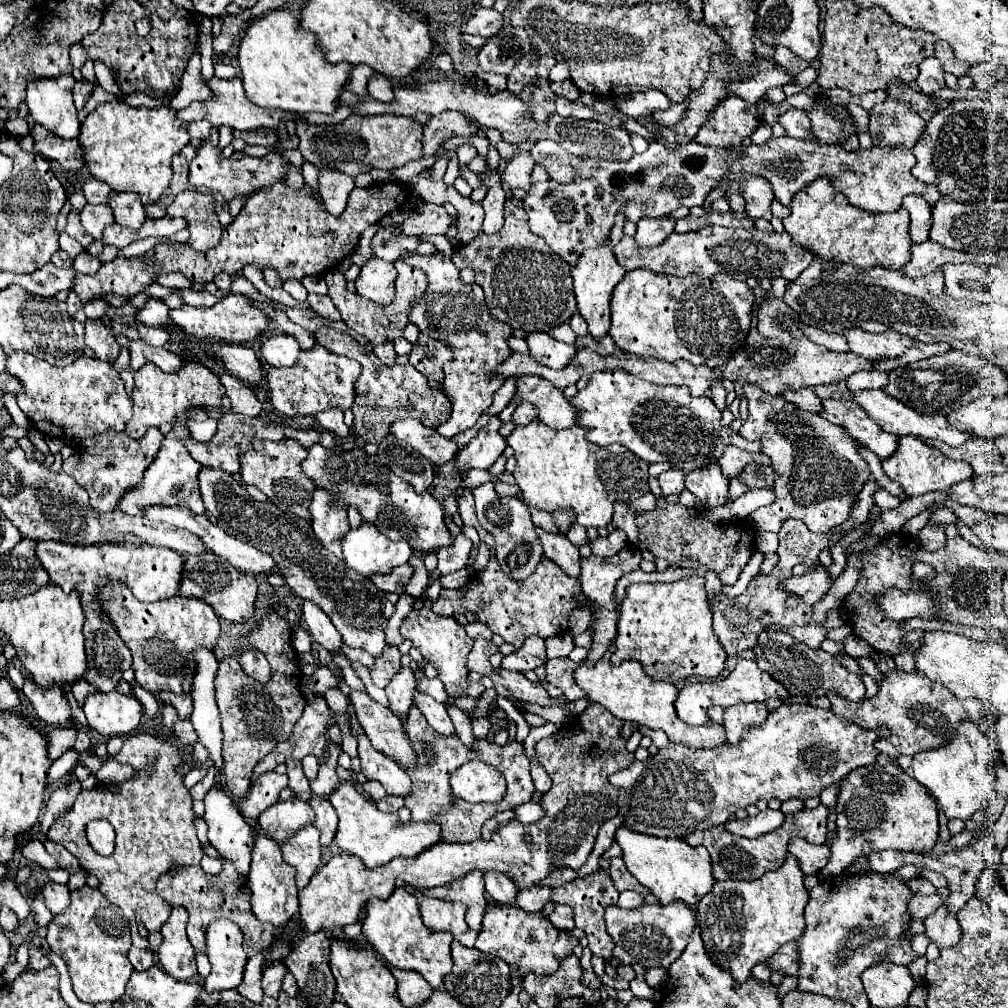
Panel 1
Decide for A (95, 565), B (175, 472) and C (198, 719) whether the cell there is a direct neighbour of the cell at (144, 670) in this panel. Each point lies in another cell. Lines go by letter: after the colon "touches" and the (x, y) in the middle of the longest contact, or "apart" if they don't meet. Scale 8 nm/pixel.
A: touches (132, 593)
B: apart
C: touches (197, 664)

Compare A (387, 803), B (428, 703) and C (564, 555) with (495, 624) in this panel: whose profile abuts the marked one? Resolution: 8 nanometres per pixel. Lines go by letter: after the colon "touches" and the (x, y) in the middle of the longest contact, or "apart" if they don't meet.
A: apart
B: apart
C: touches (560, 568)

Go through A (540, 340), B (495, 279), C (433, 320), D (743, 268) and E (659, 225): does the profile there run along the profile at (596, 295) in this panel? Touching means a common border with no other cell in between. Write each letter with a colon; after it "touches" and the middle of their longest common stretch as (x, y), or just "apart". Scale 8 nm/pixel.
A: apart
B: touches (573, 288)
C: apart
D: touches (617, 260)
E: apart

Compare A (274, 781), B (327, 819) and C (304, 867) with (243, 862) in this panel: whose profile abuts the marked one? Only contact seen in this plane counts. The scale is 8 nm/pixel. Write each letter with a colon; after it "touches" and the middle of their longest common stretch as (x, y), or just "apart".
A: touches (243, 819)
B: apart
C: apart

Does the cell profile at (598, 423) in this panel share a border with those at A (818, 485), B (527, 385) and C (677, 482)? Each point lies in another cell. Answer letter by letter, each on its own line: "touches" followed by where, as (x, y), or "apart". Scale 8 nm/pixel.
A: touches (751, 441)
B: touches (575, 409)
C: touches (679, 469)

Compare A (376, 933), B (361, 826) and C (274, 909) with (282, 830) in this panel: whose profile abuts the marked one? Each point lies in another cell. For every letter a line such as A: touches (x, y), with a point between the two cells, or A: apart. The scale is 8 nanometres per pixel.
A: apart
B: apart
C: touches (270, 837)

